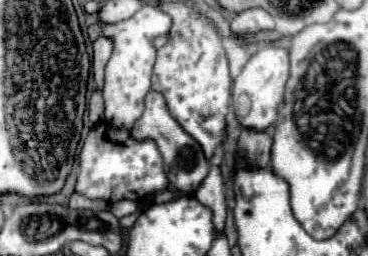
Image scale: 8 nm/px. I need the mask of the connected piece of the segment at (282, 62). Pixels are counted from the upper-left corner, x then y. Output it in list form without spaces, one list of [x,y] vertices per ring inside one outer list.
[[[263,44],[245,64],[233,84],[233,110],[243,128],[257,132],[269,130],[277,120],[279,104],[283,102],[285,82],[289,78],[289,52],[279,44]]]

